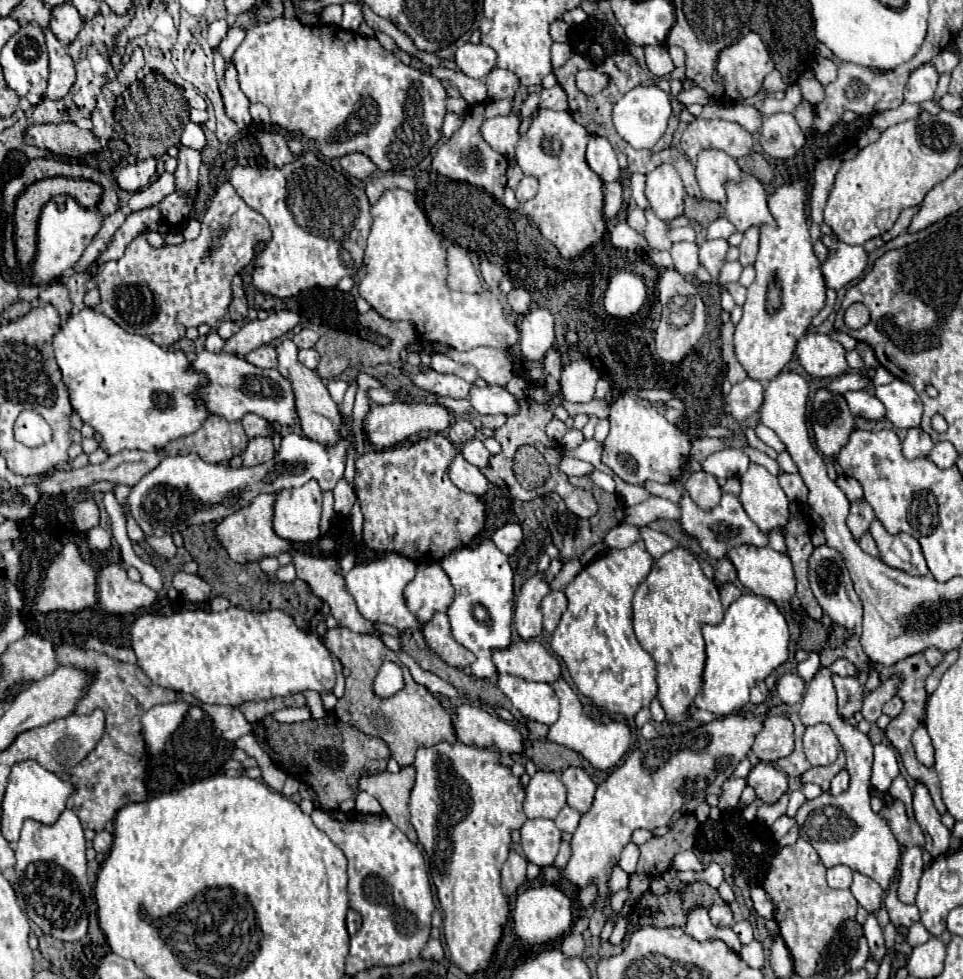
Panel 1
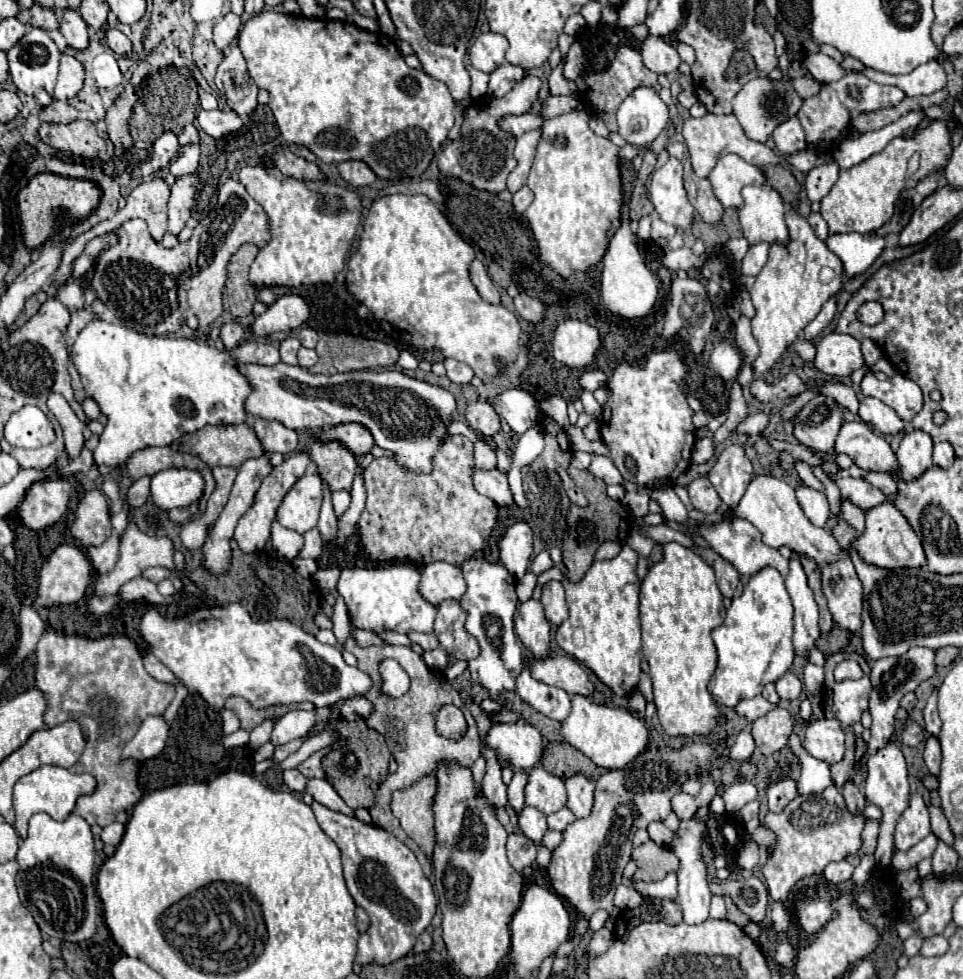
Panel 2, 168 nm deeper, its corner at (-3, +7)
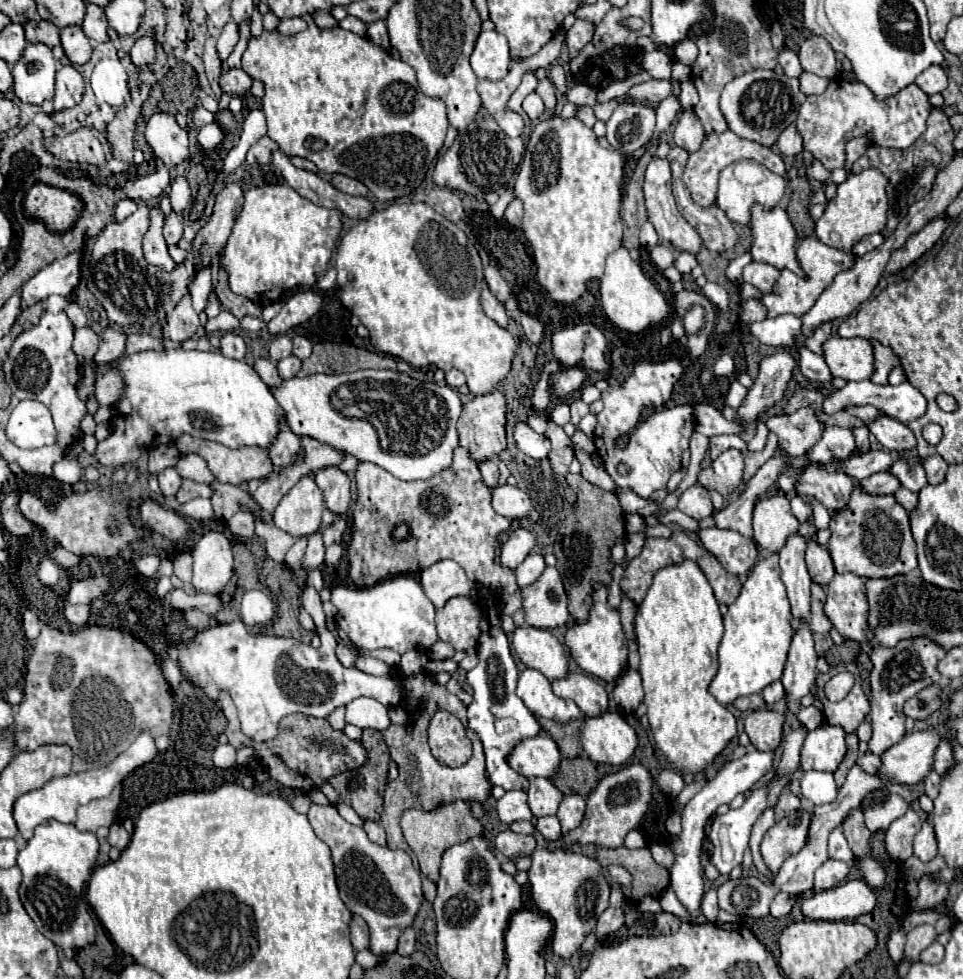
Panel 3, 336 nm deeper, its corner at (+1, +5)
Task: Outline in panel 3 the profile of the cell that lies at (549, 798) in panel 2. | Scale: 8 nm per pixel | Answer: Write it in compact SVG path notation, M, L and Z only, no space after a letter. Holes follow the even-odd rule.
M531 779L527 795L529 795L527 799L529 809L535 817L555 815L563 799L563 793L549 779Z

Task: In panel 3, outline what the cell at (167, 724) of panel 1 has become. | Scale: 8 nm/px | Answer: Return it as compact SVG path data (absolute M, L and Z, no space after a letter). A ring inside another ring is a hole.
M143 731L131 743L131 747L127 751L123 751L113 763L109 763L105 767L99 767L99 769L93 769L93 771L69 773L69 775L59 777L59 779L49 779L41 789L35 789L35 791L29 791L29 793L21 795L15 801L15 807L13 807L13 817L15 817L15 823L17 823L17 829L19 829L21 837L25 841L31 839L33 829L41 823L47 823L49 819L55 819L55 821L61 821L61 823L75 823L75 809L79 805L85 805L85 803L89 803L93 799L99 799L99 797L107 797L119 781L123 781L133 769L153 761L155 755L157 755L155 739L151 737L149 731Z

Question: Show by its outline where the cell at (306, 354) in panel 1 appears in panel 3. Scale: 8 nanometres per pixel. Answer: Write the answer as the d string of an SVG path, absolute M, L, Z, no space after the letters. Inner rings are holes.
M289 355L287 359L281 359L281 361L277 363L277 371L279 371L279 375L281 375L283 379L287 379L287 377L295 377L297 371L301 369L301 365L303 365L303 361L301 361L299 357Z

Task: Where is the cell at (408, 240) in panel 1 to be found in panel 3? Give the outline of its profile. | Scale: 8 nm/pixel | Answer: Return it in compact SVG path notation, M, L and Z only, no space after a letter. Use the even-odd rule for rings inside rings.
M391 203L359 221L341 239L335 269L341 303L369 329L371 341L379 351L403 359L411 367L437 365L441 371L461 369L473 395L493 391L511 371L517 341L481 309L479 291L483 285L483 269L479 253L455 223L447 221L427 203Z

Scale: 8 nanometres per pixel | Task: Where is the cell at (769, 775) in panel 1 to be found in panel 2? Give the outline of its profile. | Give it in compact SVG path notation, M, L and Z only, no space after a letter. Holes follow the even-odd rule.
M783 779L775 785L767 787L767 799L769 799L769 811L771 813L781 813L789 801L797 797L797 783L793 779Z

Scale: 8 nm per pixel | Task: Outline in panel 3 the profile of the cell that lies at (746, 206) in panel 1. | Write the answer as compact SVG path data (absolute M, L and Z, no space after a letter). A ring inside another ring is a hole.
M755 203L751 207L751 257L761 263L771 263L777 269L789 269L797 275L803 275L795 259L795 229L779 205L771 211Z

